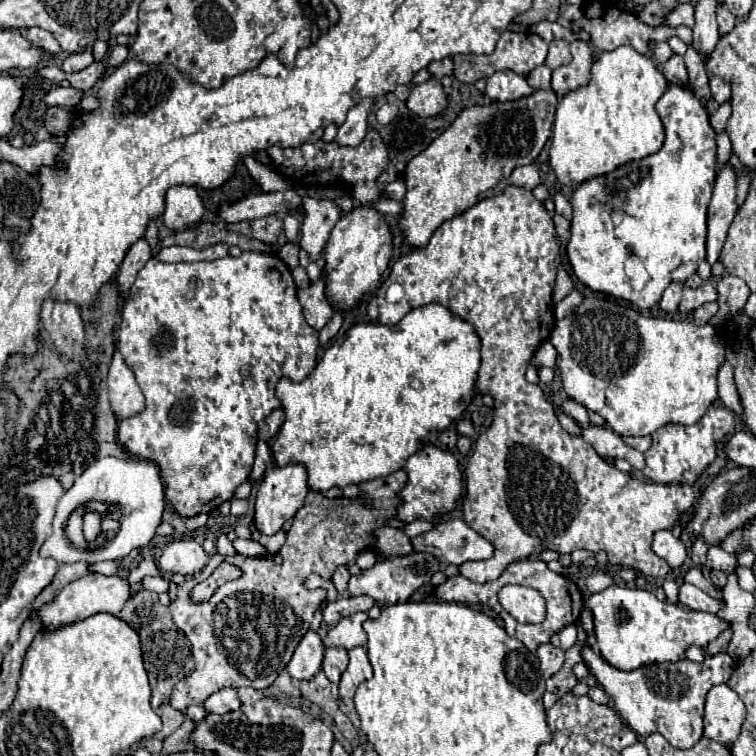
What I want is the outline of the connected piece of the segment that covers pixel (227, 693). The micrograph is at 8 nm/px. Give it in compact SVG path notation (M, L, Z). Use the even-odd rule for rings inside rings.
M229 687L229 689L221 689L221 691L213 693L211 697L207 697L203 705L207 711L223 715L225 711L237 711L241 707L241 701L239 701L237 691Z

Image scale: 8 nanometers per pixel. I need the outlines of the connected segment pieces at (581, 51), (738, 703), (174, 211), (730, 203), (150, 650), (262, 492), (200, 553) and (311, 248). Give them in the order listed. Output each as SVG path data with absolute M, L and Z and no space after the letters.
M573 41L571 43L571 55L573 55L571 63L561 65L559 69L553 71L551 87L555 93L559 93L559 97L569 93L571 89L587 85L591 79L591 65L593 65L595 57L593 57L589 43Z
M715 685L707 693L705 703L705 737L723 743L725 747L731 747L733 741L739 737L745 719L743 701L727 685Z
M177 185L167 191L163 223L169 231L177 233L177 231L191 229L201 221L203 213L205 213L205 207L193 187Z
M727 163L719 169L713 187L713 199L709 203L707 217L707 263L713 265L719 259L721 247L727 239L727 231L737 213L737 173Z
M143 589L137 591L135 595L131 595L131 599L127 599L125 607L117 615L119 619L131 623L131 627L135 627L135 631L141 637L143 661L145 661L145 669L149 673L149 683L153 691L151 707L157 709L163 701L169 699L173 685L181 681L185 675L189 675L189 671L193 671L195 663L193 663L191 643L187 641L185 633L175 627L167 607L159 603L159 595L155 591L143 591Z
M291 463L287 467L273 467L271 471L267 471L259 485L257 501L255 501L253 521L255 521L257 531L263 535L275 535L283 527L283 523L287 519L291 519L303 507L307 491L309 491L307 489L307 471L303 465Z
M183 539L183 541L169 543L165 547L157 567L167 577L175 573L195 575L205 567L207 561L209 561L209 555L203 551L203 547L197 541Z
M303 199L305 207L305 219L301 225L301 241L299 247L303 247L313 261L321 257L321 251L329 239L331 229L341 217L341 209L331 199Z

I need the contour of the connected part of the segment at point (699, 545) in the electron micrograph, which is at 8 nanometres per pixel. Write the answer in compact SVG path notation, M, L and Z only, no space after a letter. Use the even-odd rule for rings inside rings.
M695 539L693 541L693 545L691 545L691 559L697 563L697 565L705 565L705 557L707 557L707 549L709 549L709 545L703 541L703 539Z

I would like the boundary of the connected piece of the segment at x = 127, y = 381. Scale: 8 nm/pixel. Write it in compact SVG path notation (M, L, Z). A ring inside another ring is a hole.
M117 347L113 353L113 359L111 359L107 381L109 381L111 407L113 407L113 413L117 415L117 419L125 419L125 417L131 417L131 415L137 415L143 411L143 407L145 407L143 393L135 381L133 371L127 367L127 363Z

